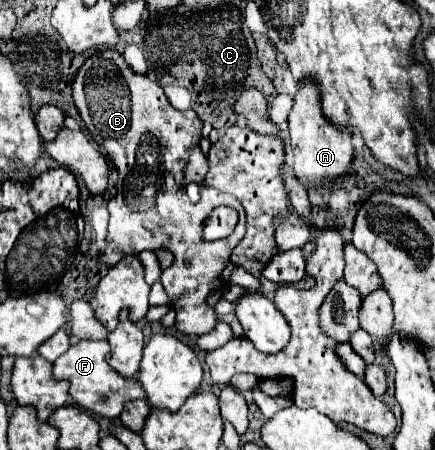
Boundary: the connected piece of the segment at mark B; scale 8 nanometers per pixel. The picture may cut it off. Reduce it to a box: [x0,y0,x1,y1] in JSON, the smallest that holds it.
[71,49,245,335]

